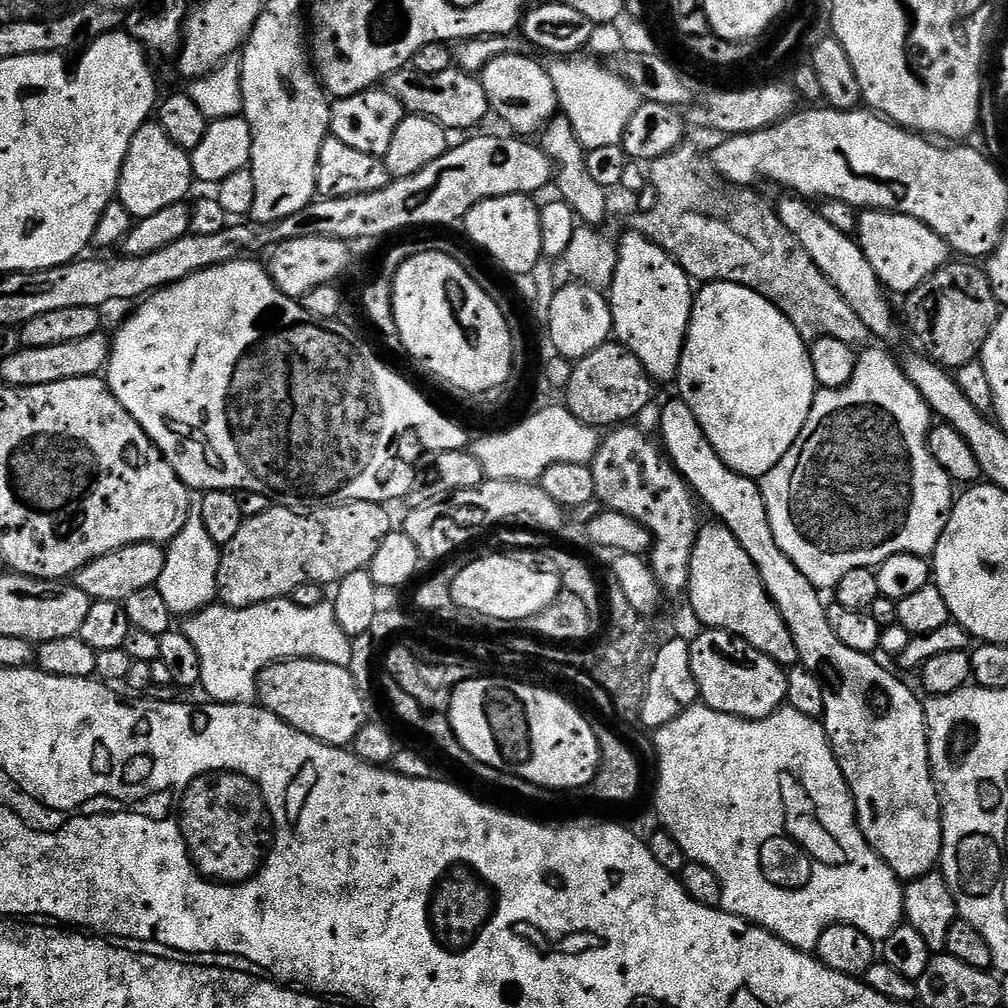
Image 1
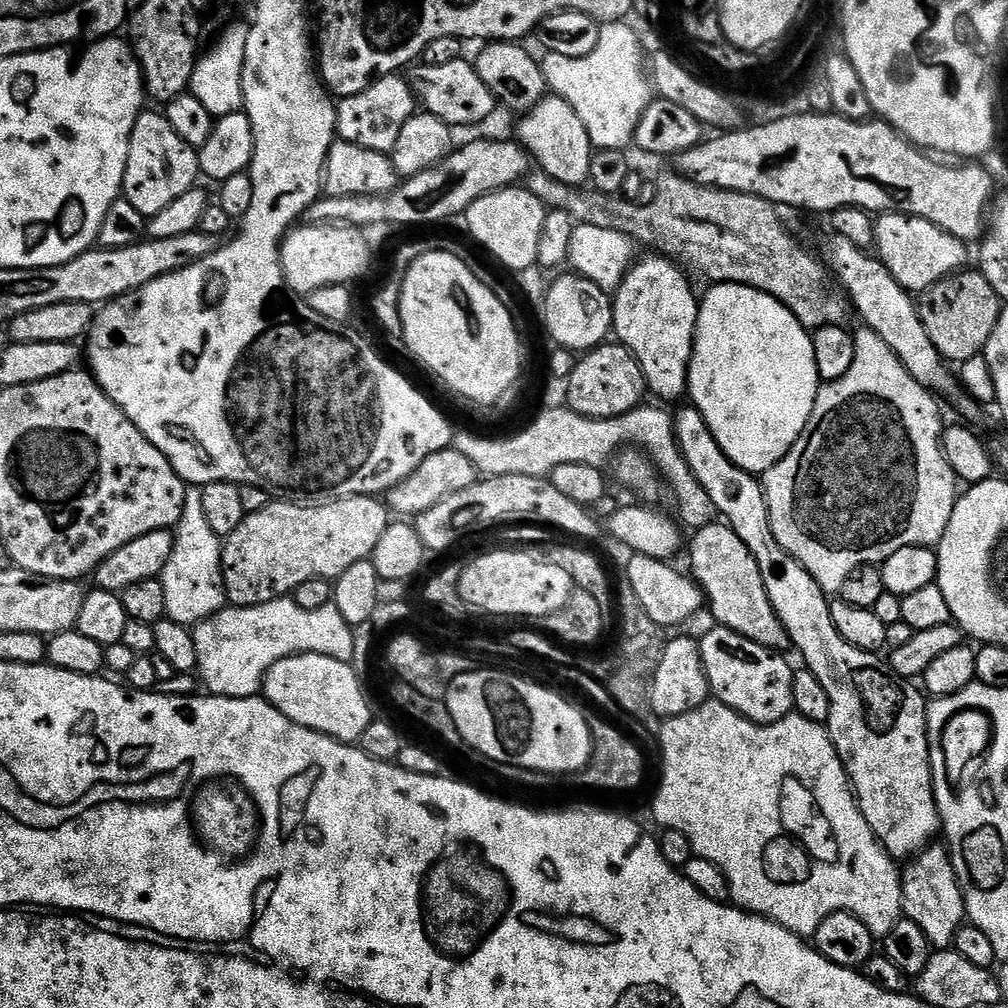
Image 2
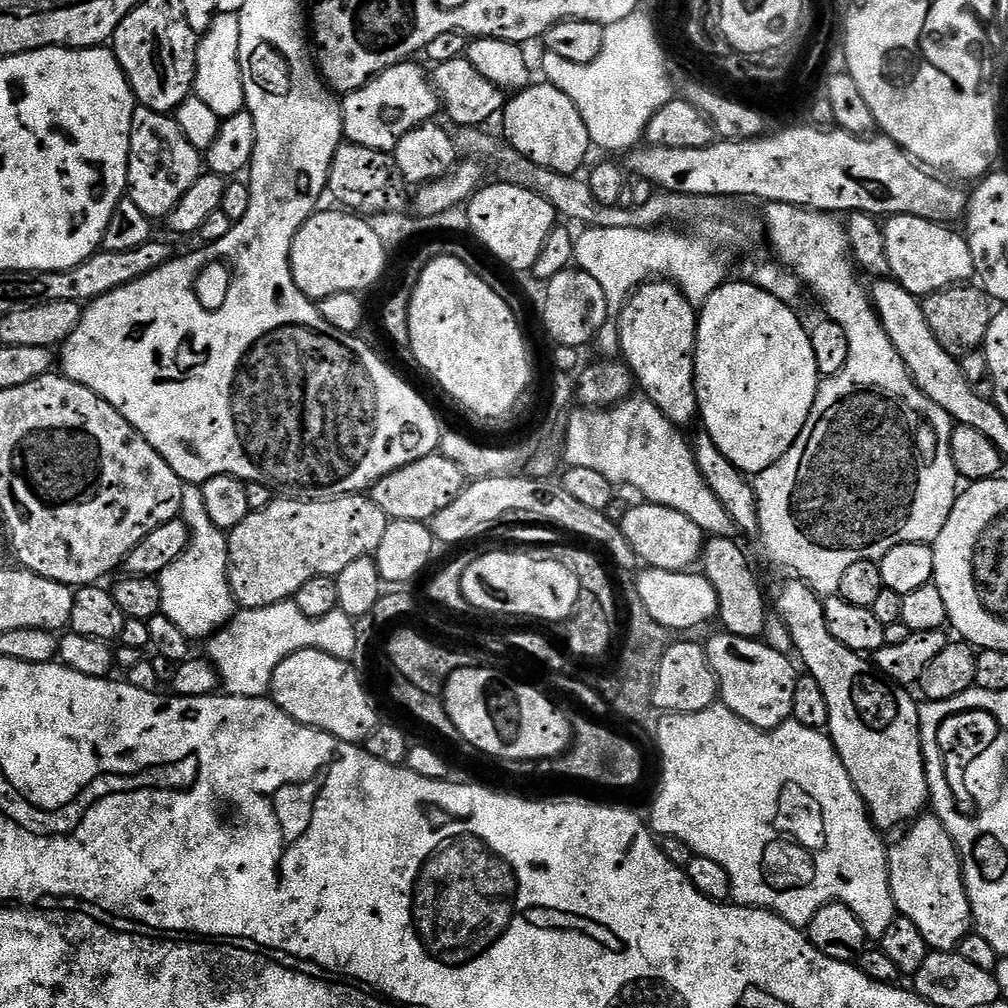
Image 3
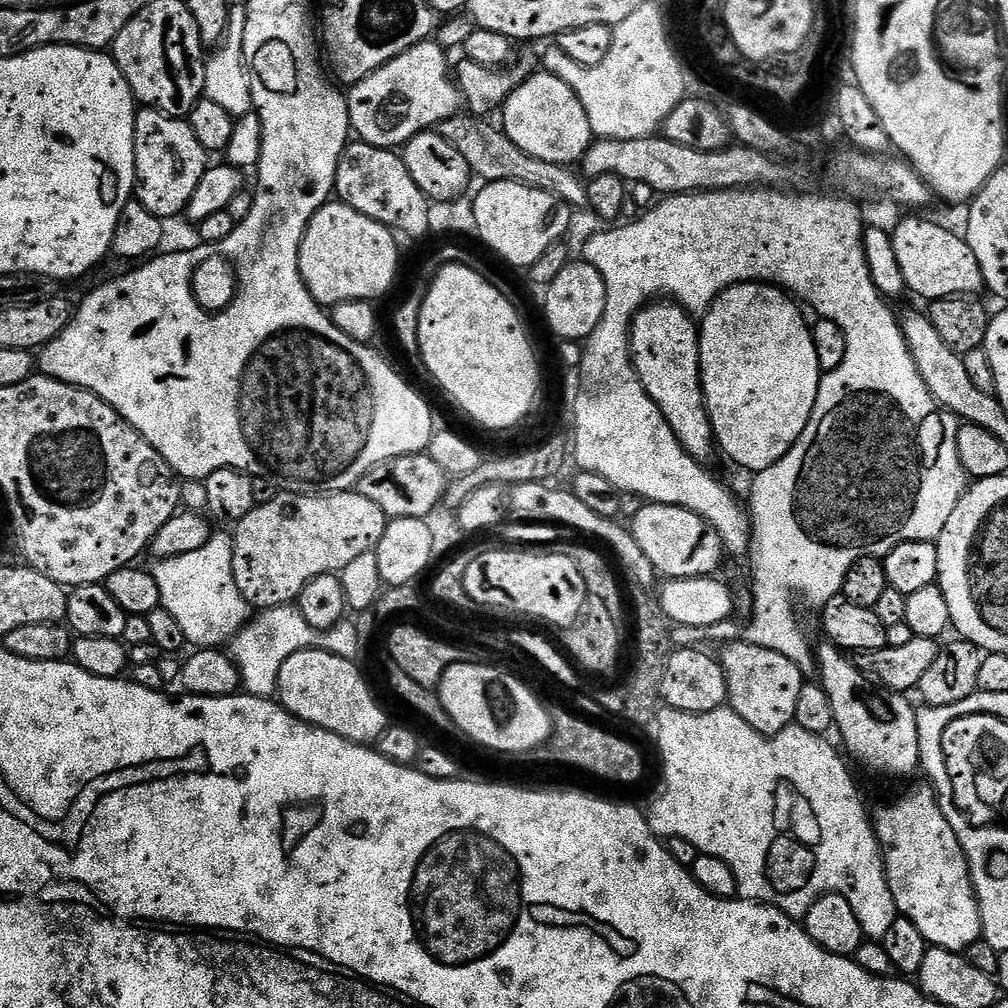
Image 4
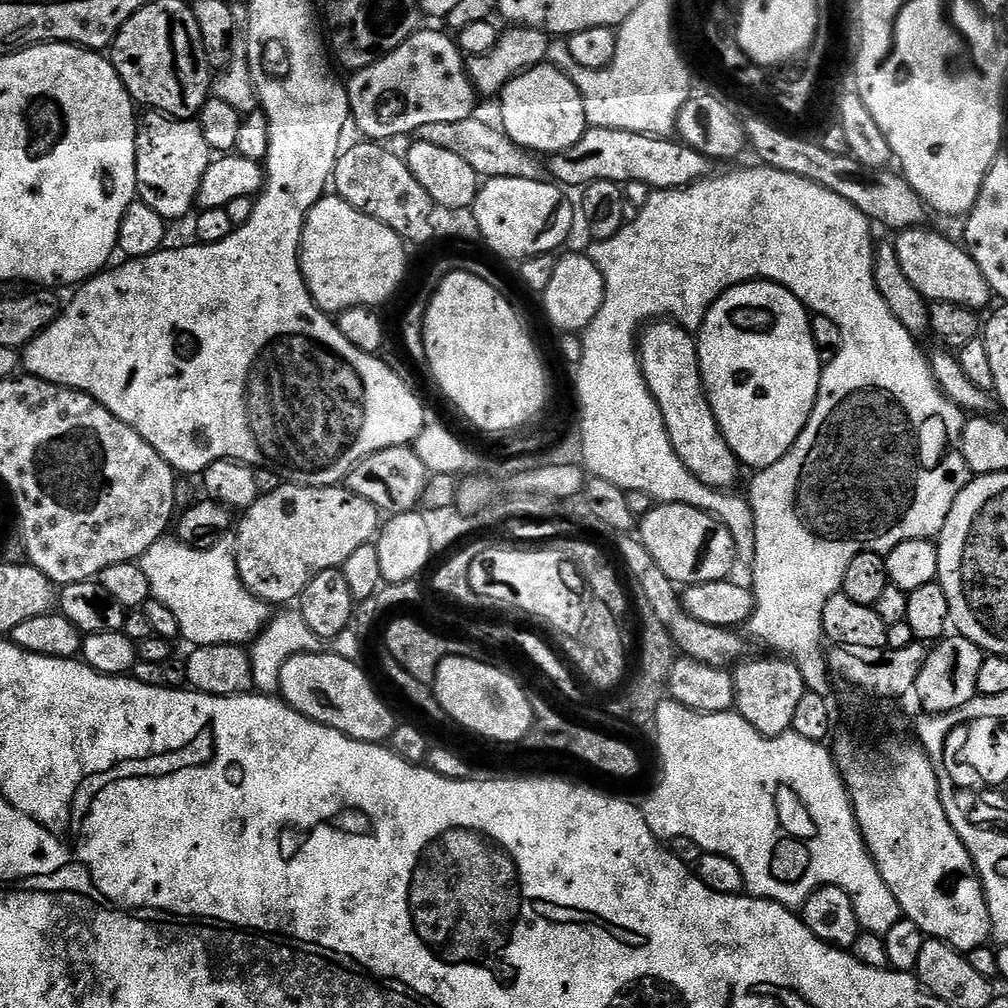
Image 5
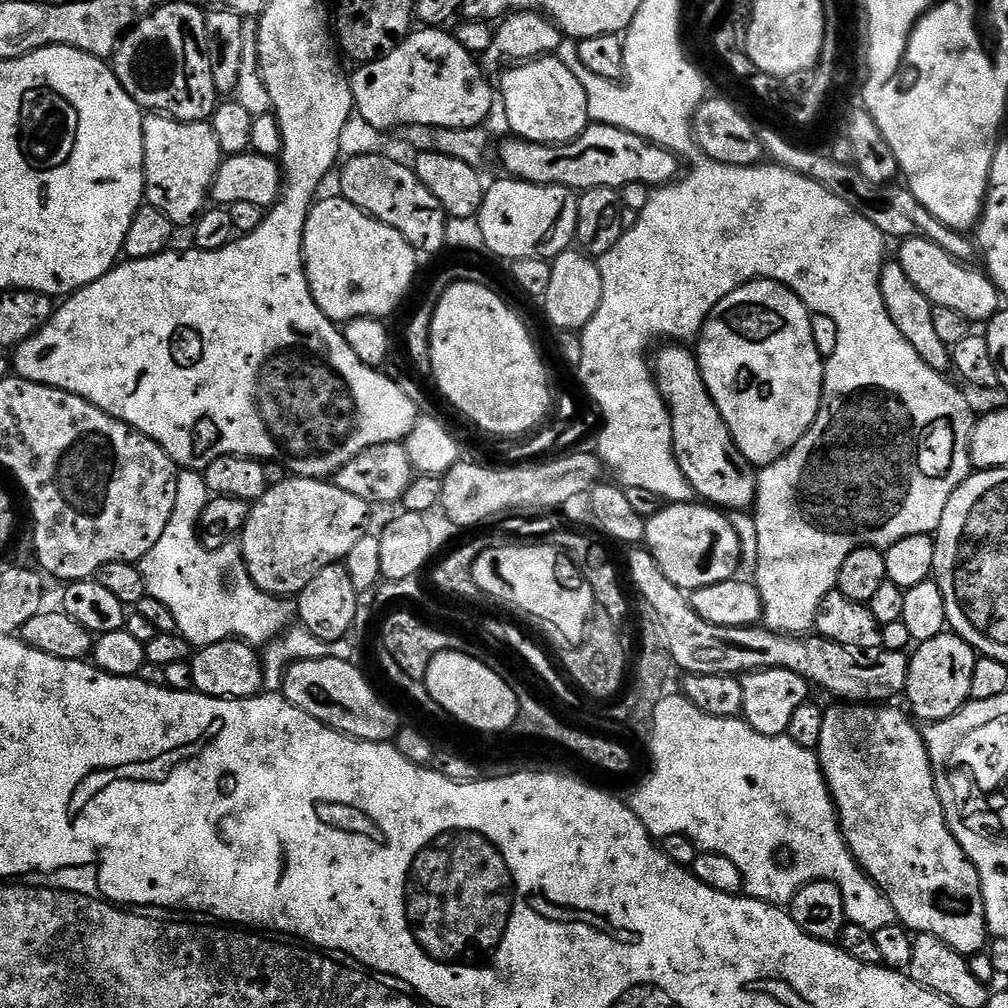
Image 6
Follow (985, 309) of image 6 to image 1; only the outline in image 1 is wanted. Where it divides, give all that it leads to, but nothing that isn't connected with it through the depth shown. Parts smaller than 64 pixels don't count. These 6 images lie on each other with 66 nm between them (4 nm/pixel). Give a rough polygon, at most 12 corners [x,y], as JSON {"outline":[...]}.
{"outline":[[861,211],[855,235],[892,294],[950,260],[930,226]]}

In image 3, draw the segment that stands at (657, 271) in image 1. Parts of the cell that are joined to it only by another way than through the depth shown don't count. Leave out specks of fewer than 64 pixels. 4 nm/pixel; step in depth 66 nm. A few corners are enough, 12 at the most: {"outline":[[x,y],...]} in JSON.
{"outline":[[640,285],[618,313],[619,355],[670,423],[697,419],[697,309]]}

